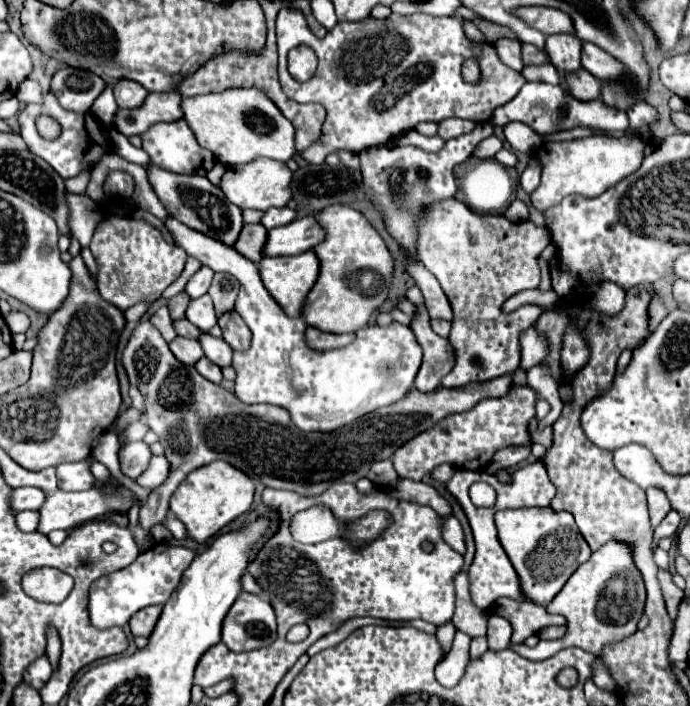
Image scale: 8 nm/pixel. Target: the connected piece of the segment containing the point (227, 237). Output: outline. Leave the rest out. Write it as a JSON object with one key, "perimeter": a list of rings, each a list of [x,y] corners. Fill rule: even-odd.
{"perimeter":[[[151,165],[147,169],[149,173],[149,183],[153,185],[153,191],[157,193],[157,197],[163,201],[165,209],[177,217],[181,223],[185,223],[187,227],[205,233],[207,237],[213,237],[217,241],[223,241],[225,245],[233,247],[241,227],[243,227],[243,217],[241,217],[241,209],[237,205],[233,205],[219,187],[215,187],[207,177],[199,177],[199,175],[177,175],[171,171],[165,171],[157,165]]]}

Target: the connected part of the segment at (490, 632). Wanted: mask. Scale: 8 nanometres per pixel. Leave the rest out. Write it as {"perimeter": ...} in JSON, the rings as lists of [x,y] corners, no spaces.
{"perimeter":[[[491,615],[489,629],[487,629],[487,642],[490,650],[500,651],[509,647],[512,635],[511,624],[503,617]]]}

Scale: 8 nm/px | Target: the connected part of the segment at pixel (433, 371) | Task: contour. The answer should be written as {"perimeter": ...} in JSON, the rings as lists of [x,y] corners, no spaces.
{"perimeter":[[[419,311],[417,317],[413,317],[411,329],[423,347],[423,365],[417,373],[415,387],[421,393],[431,393],[441,385],[441,377],[453,369],[453,347],[449,345],[449,339],[433,333],[425,311]]]}

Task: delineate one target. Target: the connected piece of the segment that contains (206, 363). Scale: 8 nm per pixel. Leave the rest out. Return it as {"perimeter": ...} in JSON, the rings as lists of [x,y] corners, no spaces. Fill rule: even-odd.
{"perimeter":[[[203,357],[203,359],[195,365],[195,369],[197,369],[205,379],[209,379],[211,383],[221,383],[221,381],[223,381],[221,367],[219,367],[219,365],[213,365],[207,357]]]}

